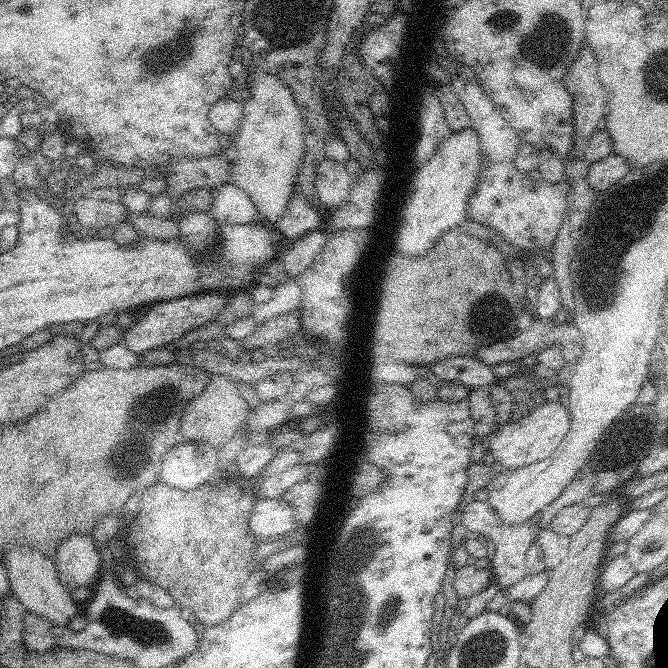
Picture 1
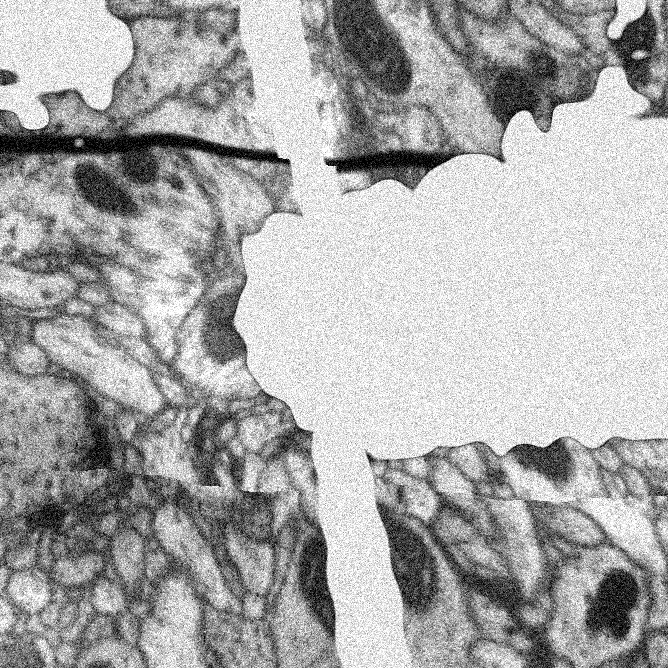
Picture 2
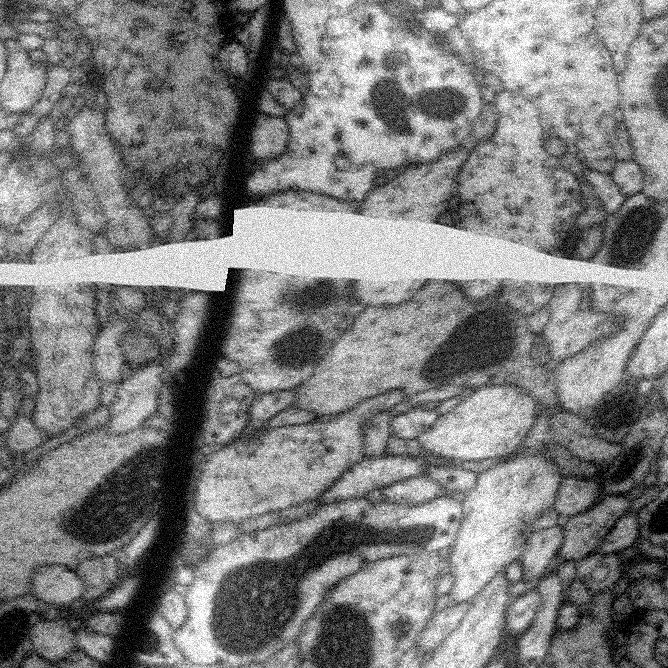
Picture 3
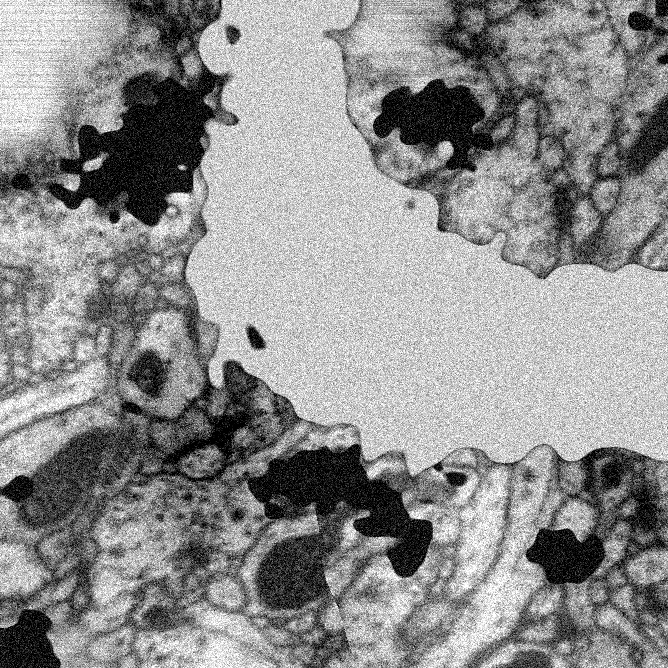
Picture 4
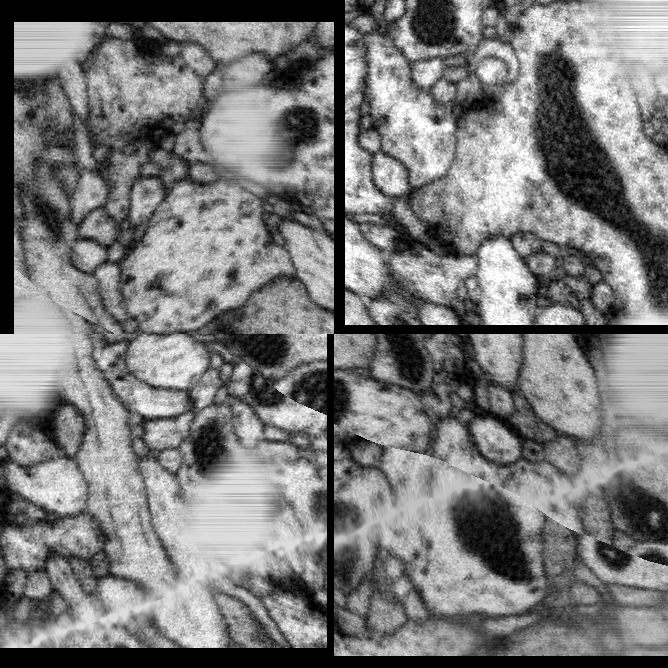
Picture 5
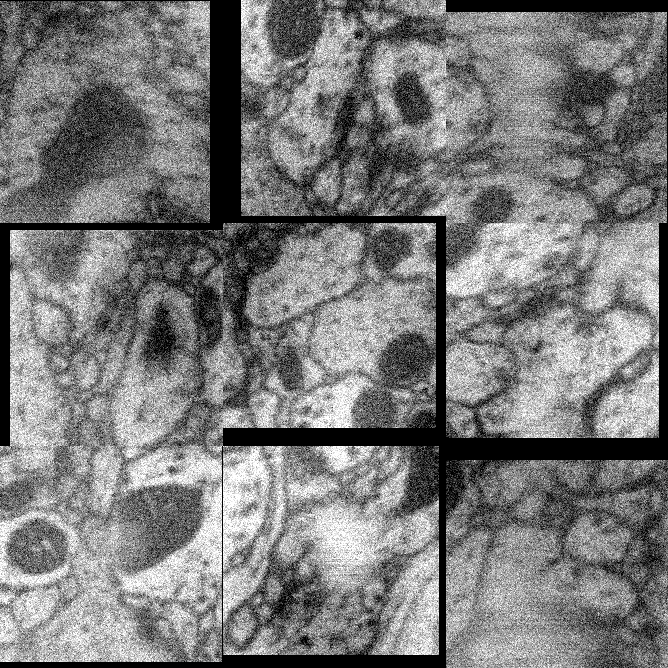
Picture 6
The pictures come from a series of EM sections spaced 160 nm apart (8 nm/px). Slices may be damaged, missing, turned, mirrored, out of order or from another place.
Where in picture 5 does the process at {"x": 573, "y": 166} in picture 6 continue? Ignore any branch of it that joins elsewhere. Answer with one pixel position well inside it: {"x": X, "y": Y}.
{"x": 146, "y": 194}

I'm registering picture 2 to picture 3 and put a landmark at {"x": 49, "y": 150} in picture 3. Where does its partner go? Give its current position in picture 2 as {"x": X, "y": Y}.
{"x": 83, "y": 567}

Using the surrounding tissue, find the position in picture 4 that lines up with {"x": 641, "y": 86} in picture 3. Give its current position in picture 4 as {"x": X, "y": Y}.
{"x": 647, "y": 93}

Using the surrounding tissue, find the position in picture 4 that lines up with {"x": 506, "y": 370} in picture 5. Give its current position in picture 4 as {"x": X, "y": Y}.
{"x": 204, "y": 396}

